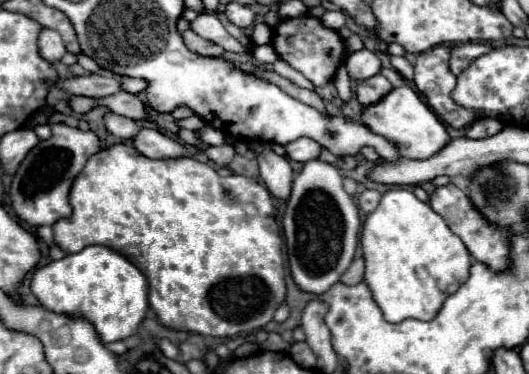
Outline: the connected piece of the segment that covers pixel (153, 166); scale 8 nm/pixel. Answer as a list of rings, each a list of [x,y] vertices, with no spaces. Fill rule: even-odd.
[[[125,141],[125,143],[117,143],[117,145],[111,145],[111,147],[105,147],[99,153],[91,155],[91,159],[83,167],[83,171],[71,183],[69,203],[73,207],[73,213],[69,217],[65,217],[65,219],[59,219],[53,225],[53,243],[59,245],[65,253],[79,253],[87,245],[105,245],[105,247],[111,247],[113,251],[121,253],[131,263],[135,263],[135,267],[139,267],[143,271],[143,275],[147,277],[147,281],[149,281],[149,305],[155,309],[157,317],[167,327],[195,331],[195,333],[201,333],[205,337],[235,337],[239,333],[249,333],[249,331],[257,331],[257,329],[265,327],[273,319],[275,309],[285,301],[287,287],[285,287],[285,267],[283,267],[283,257],[281,257],[281,243],[283,243],[283,239],[281,239],[279,227],[277,227],[275,217],[273,217],[275,209],[273,209],[271,195],[269,195],[265,185],[259,185],[253,179],[247,179],[247,177],[241,177],[241,175],[219,177],[211,165],[201,163],[195,157],[147,159],[145,155],[139,155],[139,151],[135,151],[131,141]],[[227,195],[251,197],[253,215],[249,215],[245,211],[247,199],[231,201],[231,199],[227,199]]]

